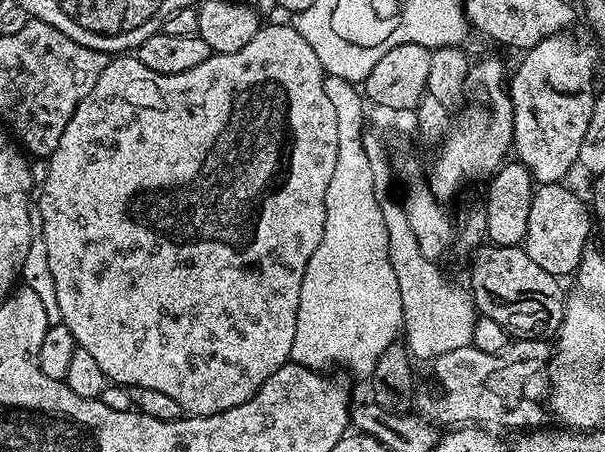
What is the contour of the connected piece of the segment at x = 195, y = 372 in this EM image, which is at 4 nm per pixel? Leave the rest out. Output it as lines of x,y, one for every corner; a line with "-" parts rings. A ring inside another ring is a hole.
263,25
240,48
240,52
231,54
211,53
204,64
199,64
197,68
191,68
189,72
176,72
172,76
164,76
160,72
152,72
152,68
144,68
136,56
114,56
109,59
104,72
101,72
100,78
93,85
92,90
84,100
80,100
79,106
68,120
64,128
63,135
59,138
59,143
53,155
48,158
50,167
48,168
48,180
40,187
39,196
36,198
36,208
40,212
42,221
42,235
44,236
44,248
48,256
48,268
52,268
52,284
56,284
56,304
60,304
61,325
72,332
77,349
88,352
95,358
96,364
104,372
104,376
111,383
124,386
139,386
140,388
156,388
156,392
165,392
172,396
176,404
187,415
203,418
224,412
228,408
236,408
236,404
244,404
276,372
281,366
290,361
292,352
292,340
296,340
296,312
300,308
300,284
304,284
304,272
308,268
308,260
312,260
312,252
320,244
324,236
324,200
328,192
328,183
332,180
332,172
336,168
336,152
338,151
337,132
336,132
336,111
332,108
332,102
329,96
324,92
324,80
326,71
320,64
320,56
312,52
312,44
304,40
301,29
293,30
290,26
266,26

